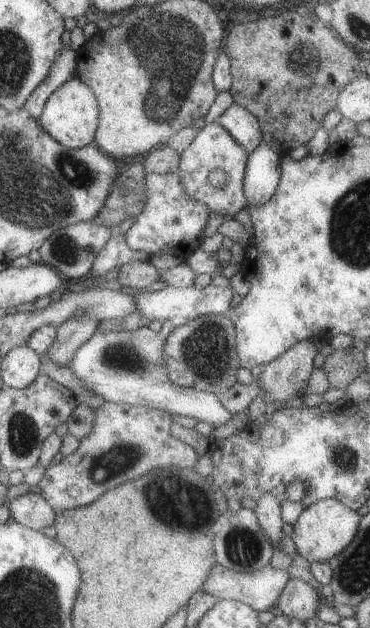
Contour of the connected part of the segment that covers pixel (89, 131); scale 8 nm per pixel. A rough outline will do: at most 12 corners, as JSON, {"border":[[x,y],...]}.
{"border":[[78,77],[58,86],[38,123],[58,143],[94,140],[98,104]]}

